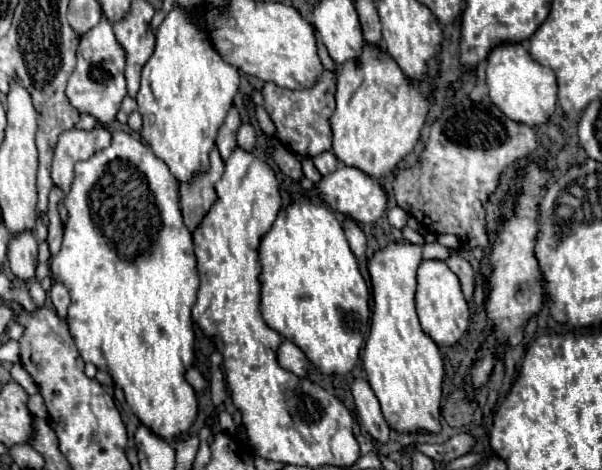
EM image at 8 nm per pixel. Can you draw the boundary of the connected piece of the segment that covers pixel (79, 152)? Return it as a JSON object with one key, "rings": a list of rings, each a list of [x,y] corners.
{"rings":[[[97,124],[93,130],[71,128],[63,132],[59,136],[53,156],[53,166],[51,166],[53,182],[59,188],[63,188],[63,192],[69,192],[75,174],[73,166],[79,160],[87,160],[89,156],[93,156],[95,150],[107,148],[109,142],[111,142],[111,132],[103,124]]]}

